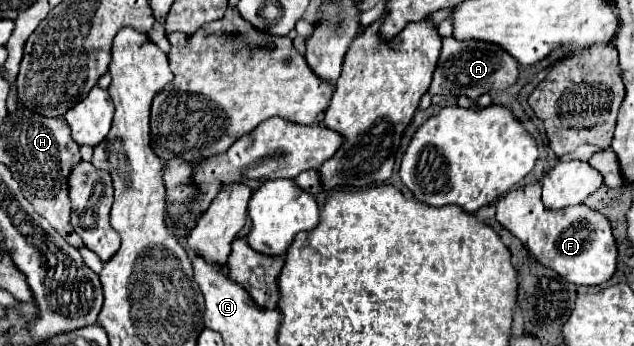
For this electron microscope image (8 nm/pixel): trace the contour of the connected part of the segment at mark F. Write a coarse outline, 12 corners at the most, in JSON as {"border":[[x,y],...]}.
{"border":[[539,183],[497,199],[497,221],[575,285],[617,271],[609,219],[547,209]]}

